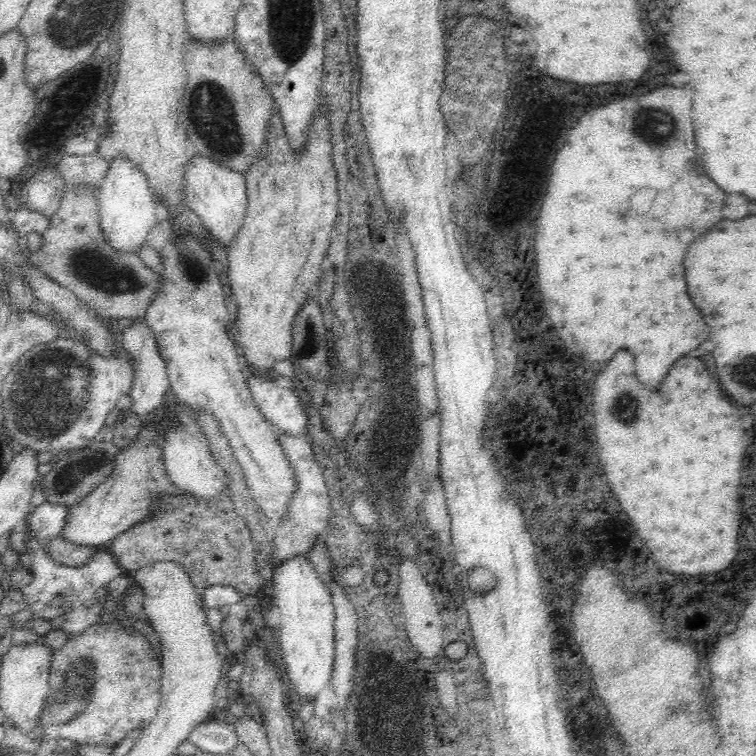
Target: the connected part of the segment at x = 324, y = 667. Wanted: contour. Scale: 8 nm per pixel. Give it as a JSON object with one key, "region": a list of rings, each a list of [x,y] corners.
{"region":[[[306,554],[298,555],[273,568],[271,593],[280,609],[281,621],[277,637],[282,663],[286,665],[286,675],[296,691],[296,696],[309,702],[326,686],[332,675],[334,663],[334,605],[330,601],[330,591],[322,583]]]}

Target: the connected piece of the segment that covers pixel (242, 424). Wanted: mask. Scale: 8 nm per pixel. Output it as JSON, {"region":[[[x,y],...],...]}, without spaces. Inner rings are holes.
{"region":[[[180,232],[176,238],[176,243],[168,241],[160,252],[166,279],[159,282],[161,285],[148,307],[145,324],[153,333],[158,351],[166,363],[170,390],[178,400],[188,404],[194,411],[204,411],[218,419],[222,435],[228,439],[230,450],[242,469],[252,500],[266,521],[274,521],[279,525],[288,516],[289,502],[297,487],[296,473],[277,439],[278,433],[264,419],[264,415],[253,401],[248,390],[246,374],[241,369],[237,344],[226,336],[229,323],[233,321],[233,314],[224,307],[226,297],[218,277],[219,271],[223,269],[197,239],[180,237]]]}

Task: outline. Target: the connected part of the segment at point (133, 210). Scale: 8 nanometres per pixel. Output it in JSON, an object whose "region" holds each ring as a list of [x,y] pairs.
{"region":[[[124,157],[115,158],[109,162],[105,179],[96,190],[96,196],[99,200],[99,228],[106,243],[121,254],[138,253],[146,242],[148,233],[158,223],[155,216],[157,203],[146,175],[134,162]]]}

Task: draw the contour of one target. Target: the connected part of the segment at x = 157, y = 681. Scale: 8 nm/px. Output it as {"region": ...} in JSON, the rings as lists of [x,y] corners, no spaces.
{"region":[[[100,621],[90,628],[84,630],[79,637],[68,639],[67,642],[58,650],[53,651],[50,656],[51,660],[51,692],[47,705],[42,710],[42,716],[39,718],[40,729],[44,733],[46,739],[68,739],[72,743],[82,744],[106,744],[110,746],[110,749],[116,748],[116,746],[122,741],[122,739],[128,734],[128,732],[137,729],[144,728],[150,721],[157,716],[159,705],[161,704],[161,693],[159,688],[161,687],[161,662],[152,657],[152,649],[150,649],[150,643],[144,639],[144,636],[138,632],[132,630],[125,630],[122,624],[112,623],[111,621]]]}

